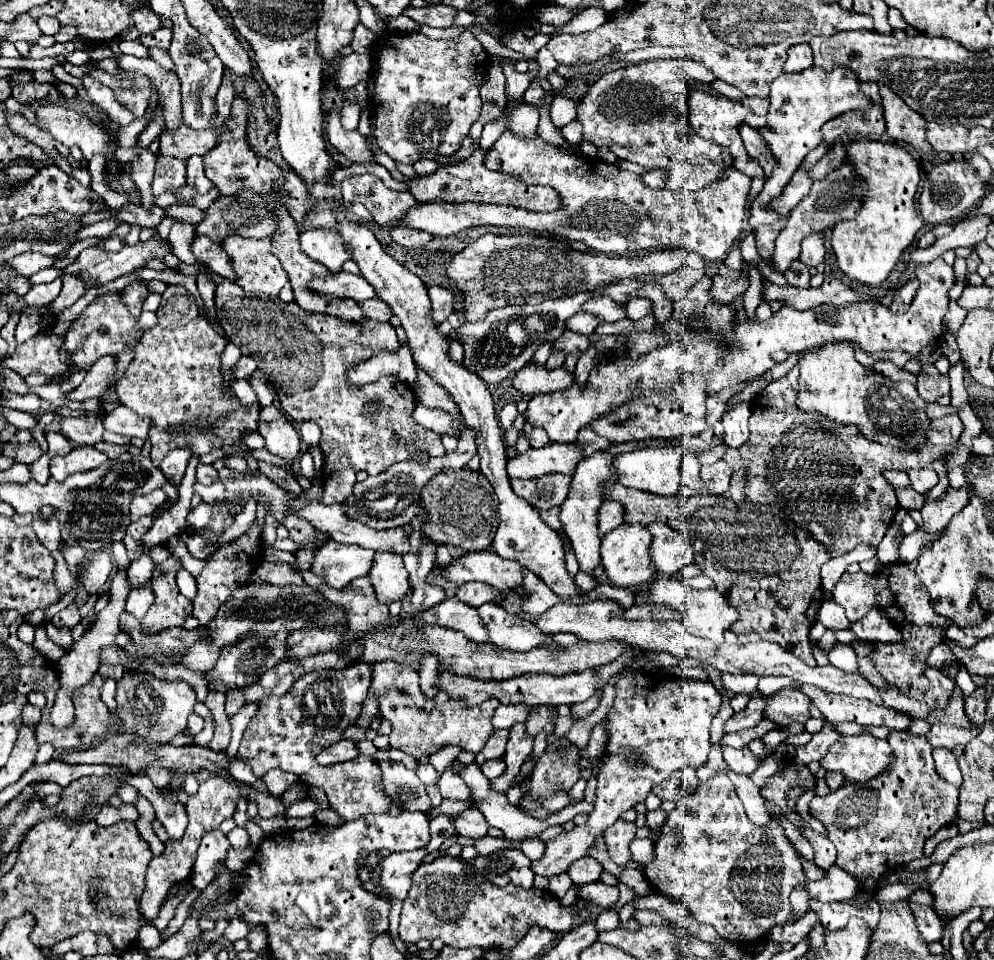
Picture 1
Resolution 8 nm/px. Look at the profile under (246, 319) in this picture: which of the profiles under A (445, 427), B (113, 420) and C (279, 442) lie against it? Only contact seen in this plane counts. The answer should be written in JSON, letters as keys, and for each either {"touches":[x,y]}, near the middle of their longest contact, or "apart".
{"A":{"touches":[421,425]},"B":"apart","C":{"touches":[285,414]}}

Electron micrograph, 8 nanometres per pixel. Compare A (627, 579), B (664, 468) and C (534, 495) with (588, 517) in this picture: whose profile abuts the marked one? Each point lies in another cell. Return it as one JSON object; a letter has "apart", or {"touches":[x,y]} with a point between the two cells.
{"A":{"touches":[599,551]},"B":{"touches":[611,469]},"C":{"touches":[568,490]}}

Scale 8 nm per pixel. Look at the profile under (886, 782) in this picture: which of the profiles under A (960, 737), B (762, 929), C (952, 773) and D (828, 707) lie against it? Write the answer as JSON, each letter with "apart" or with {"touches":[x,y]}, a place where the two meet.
{"A":{"touches":[928,741]},"B":{"touches":[850,875]},"C":{"touches":[938,773]},"D":{"touches":[899,730]}}

